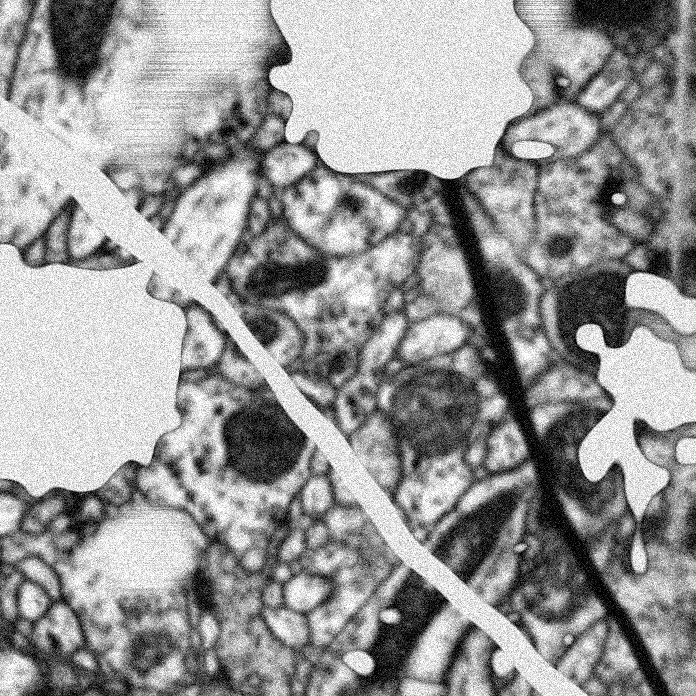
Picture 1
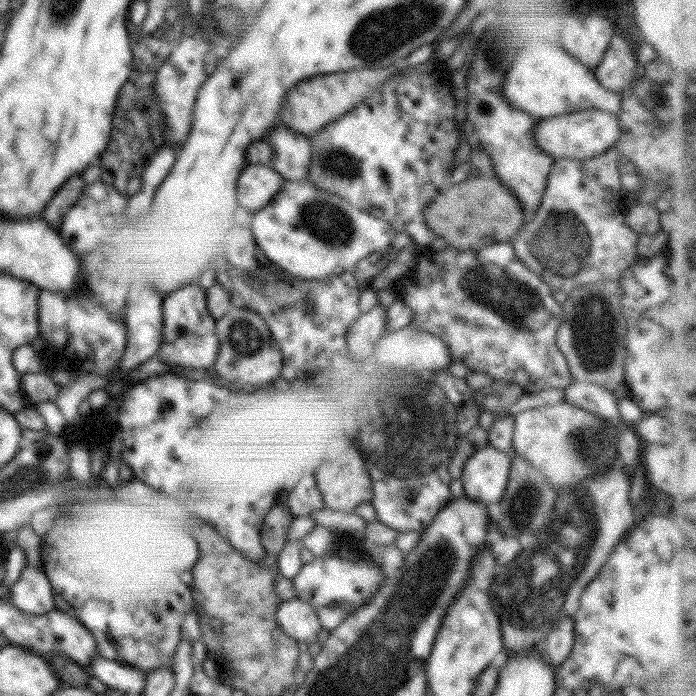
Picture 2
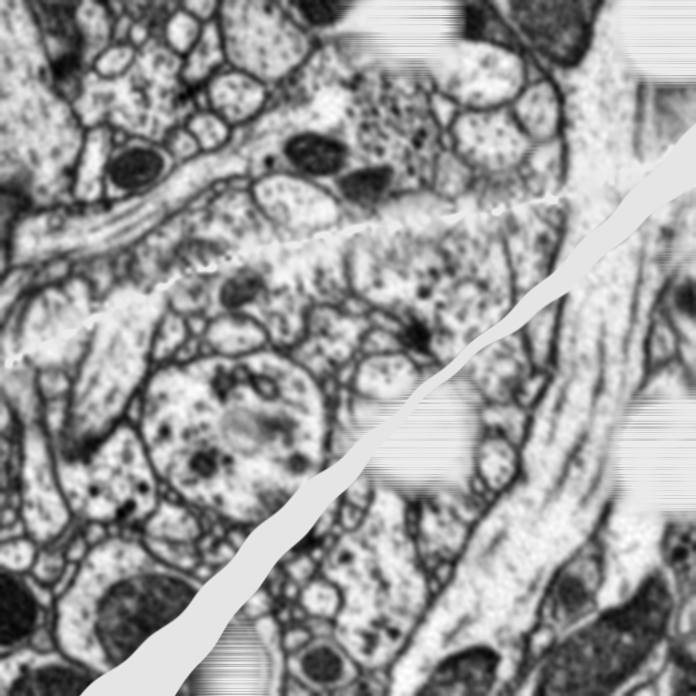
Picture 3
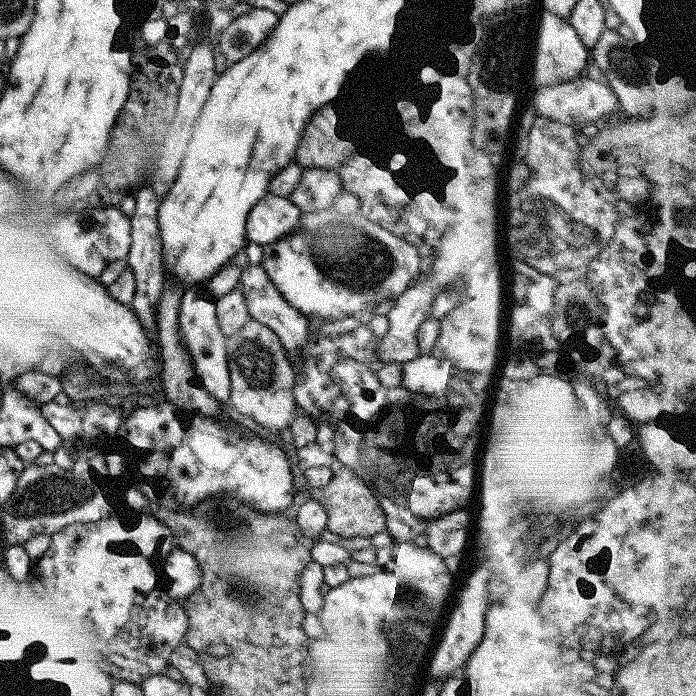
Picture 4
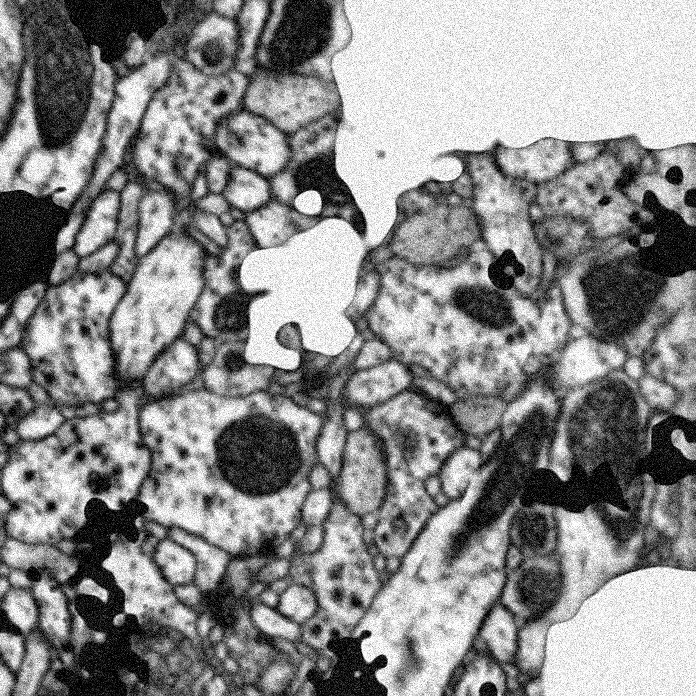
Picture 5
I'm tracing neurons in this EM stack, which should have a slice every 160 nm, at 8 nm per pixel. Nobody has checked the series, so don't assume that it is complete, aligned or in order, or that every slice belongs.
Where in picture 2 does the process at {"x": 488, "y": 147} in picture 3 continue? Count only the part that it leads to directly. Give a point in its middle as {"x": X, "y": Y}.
{"x": 583, "y": 135}

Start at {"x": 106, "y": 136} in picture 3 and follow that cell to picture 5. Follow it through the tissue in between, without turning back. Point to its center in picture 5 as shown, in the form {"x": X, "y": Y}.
{"x": 101, "y": 224}

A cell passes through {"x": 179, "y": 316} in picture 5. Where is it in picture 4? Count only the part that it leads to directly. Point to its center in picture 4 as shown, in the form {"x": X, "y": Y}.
{"x": 370, "y": 25}

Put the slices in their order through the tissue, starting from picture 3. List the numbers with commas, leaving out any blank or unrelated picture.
3, 5, 1, 2, 4

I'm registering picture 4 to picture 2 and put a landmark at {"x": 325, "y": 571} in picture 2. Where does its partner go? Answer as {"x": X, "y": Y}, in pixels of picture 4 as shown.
{"x": 339, "y": 599}

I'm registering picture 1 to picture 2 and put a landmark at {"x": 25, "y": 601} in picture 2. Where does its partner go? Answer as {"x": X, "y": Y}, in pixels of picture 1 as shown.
{"x": 24, "y": 603}

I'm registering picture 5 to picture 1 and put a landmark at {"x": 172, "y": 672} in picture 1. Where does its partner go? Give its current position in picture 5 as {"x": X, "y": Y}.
{"x": 169, "y": 680}

